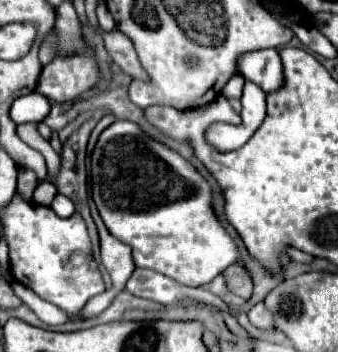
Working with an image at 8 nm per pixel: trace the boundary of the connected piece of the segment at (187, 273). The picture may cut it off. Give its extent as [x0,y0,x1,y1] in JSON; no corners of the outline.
[91,121,239,287]

